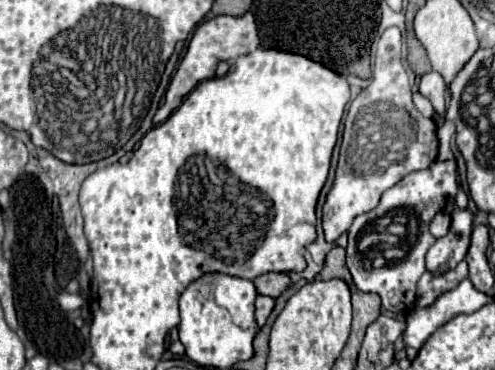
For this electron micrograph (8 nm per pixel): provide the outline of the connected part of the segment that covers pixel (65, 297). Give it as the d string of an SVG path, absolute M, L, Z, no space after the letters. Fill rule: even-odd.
M64 291L58 295L58 303L60 303L60 307L64 311L76 311L76 309L80 309L84 305L84 299L78 293L72 295L72 293Z

